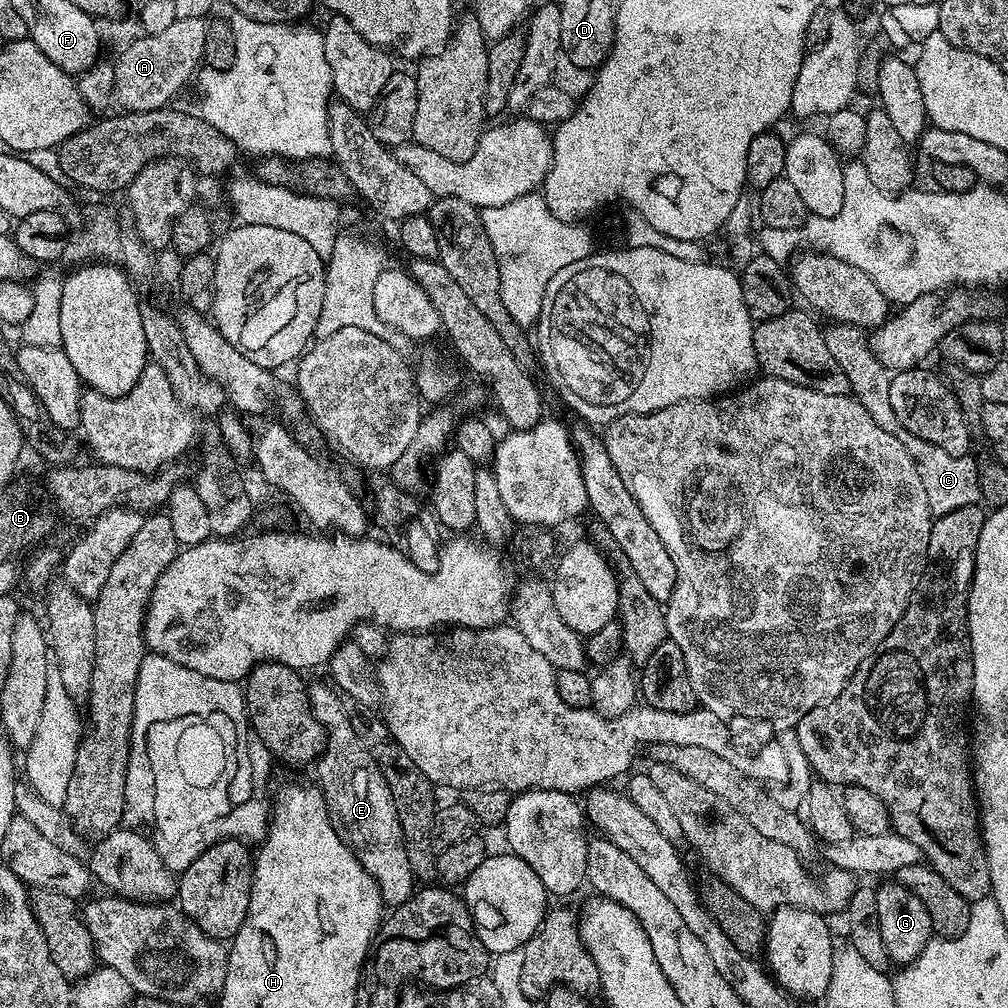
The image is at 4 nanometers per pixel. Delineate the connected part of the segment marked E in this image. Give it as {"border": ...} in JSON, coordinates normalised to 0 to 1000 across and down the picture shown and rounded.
{"border":[[[310,677],[306,679],[306,695],[312,712],[321,721],[321,744],[313,755],[312,763],[323,796],[327,819],[331,819],[331,827],[339,831],[371,871],[382,898],[403,895],[414,884],[415,874],[407,859],[395,804],[391,804],[391,788],[387,788],[387,780],[383,780],[375,756],[367,752],[367,744],[355,736],[355,728],[351,728],[354,715],[345,707],[342,691],[328,678]]]}

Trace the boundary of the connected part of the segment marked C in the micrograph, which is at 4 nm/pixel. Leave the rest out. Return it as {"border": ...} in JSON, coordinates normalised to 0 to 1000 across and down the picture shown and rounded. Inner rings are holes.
{"border":[[[826,319],[821,323],[822,325],[816,326],[819,343],[823,351],[827,351],[831,363],[839,367],[839,375],[845,384],[844,392],[856,403],[859,411],[863,411],[863,415],[867,415],[867,419],[875,423],[875,427],[887,431],[887,435],[891,435],[891,438],[899,442],[903,454],[909,459],[911,474],[915,474],[915,482],[919,482],[919,494],[923,498],[926,513],[942,510],[942,506],[951,506],[954,502],[969,499],[973,495],[969,457],[964,457],[963,451],[938,450],[938,446],[931,446],[931,442],[911,435],[911,431],[903,431],[903,427],[899,427],[899,423],[895,423],[895,419],[887,415],[887,407],[883,407],[885,370],[879,363],[875,363],[875,359],[869,354],[858,326]]]}

